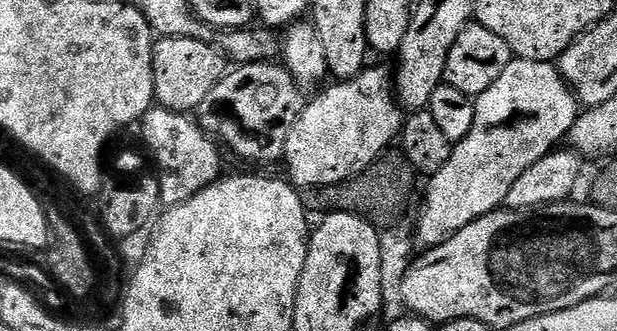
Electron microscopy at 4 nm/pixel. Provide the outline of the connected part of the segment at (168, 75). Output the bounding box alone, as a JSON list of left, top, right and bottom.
[153,37,229,112]

